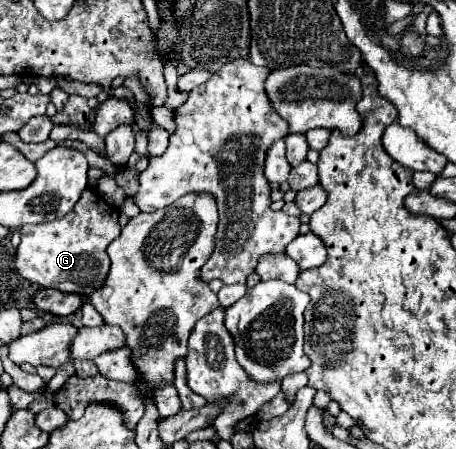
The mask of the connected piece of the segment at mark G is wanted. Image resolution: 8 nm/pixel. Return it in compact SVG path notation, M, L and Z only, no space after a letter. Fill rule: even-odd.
M86 188L66 218L20 228L22 242L16 252L18 274L42 288L74 292L82 298L90 298L90 294L98 290L108 276L110 258L106 248L114 238L120 236L122 228L118 224L118 216L118 208L106 204L98 192Z

